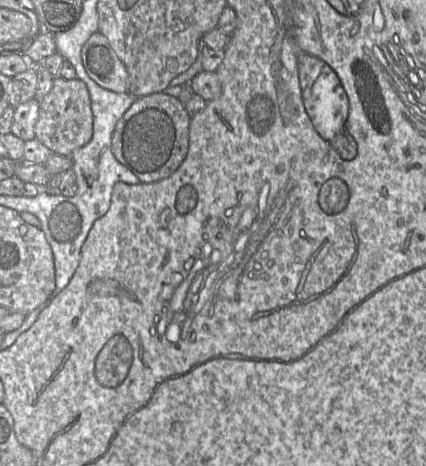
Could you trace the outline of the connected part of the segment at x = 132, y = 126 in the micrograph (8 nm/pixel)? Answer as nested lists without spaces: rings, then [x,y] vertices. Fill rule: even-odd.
[[[164,92],[138,97],[114,128],[112,153],[142,183],[167,178],[181,165],[187,155],[190,120],[191,116],[178,98]]]

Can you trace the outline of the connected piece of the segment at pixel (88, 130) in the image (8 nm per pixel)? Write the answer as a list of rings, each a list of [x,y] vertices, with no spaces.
[[[54,77],[50,92],[39,102],[39,118],[35,124],[35,138],[54,154],[70,156],[74,150],[86,145],[93,135],[93,113],[86,84],[78,79]]]

